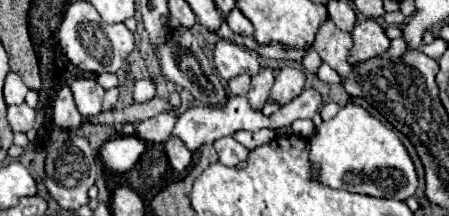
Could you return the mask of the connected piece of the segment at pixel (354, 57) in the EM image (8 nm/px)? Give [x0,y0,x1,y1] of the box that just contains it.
[348,18,390,64]

